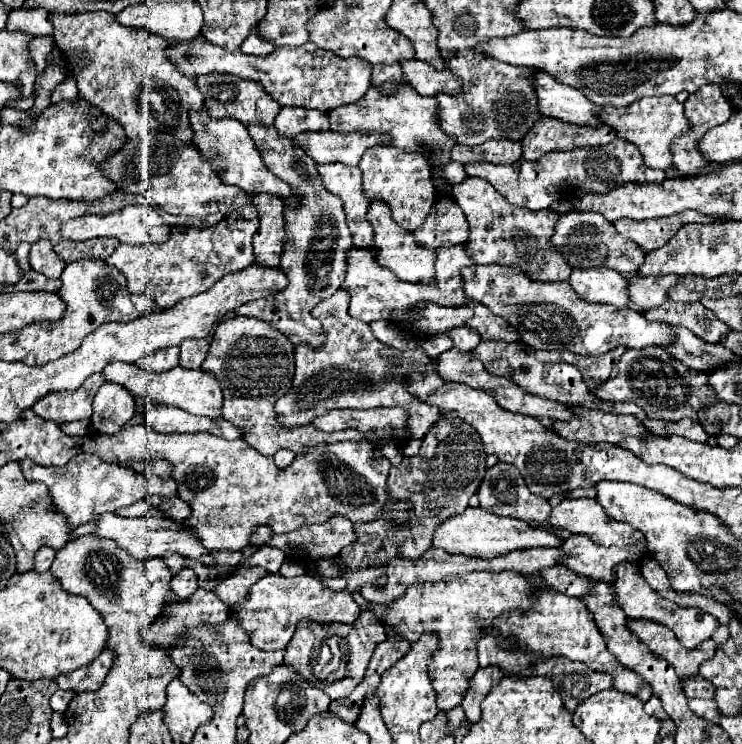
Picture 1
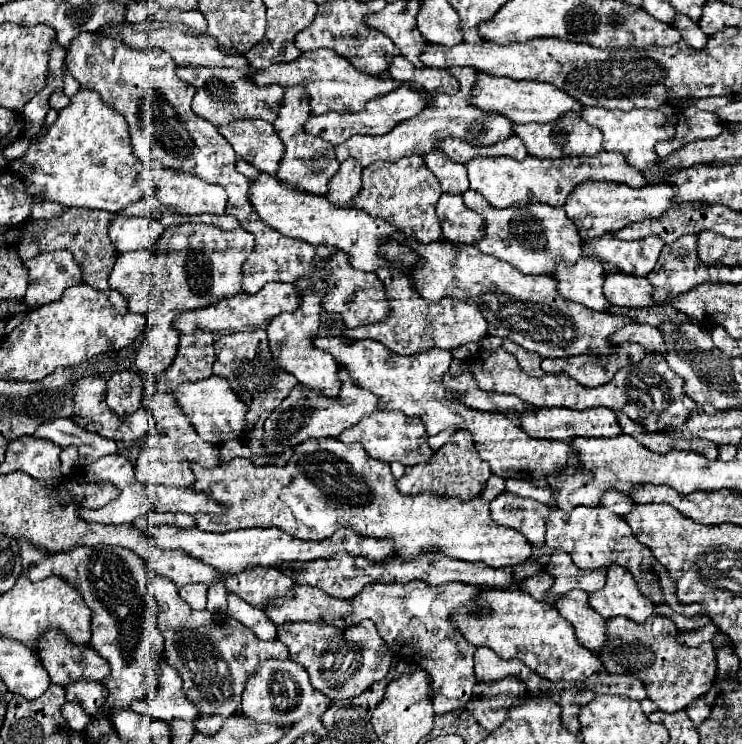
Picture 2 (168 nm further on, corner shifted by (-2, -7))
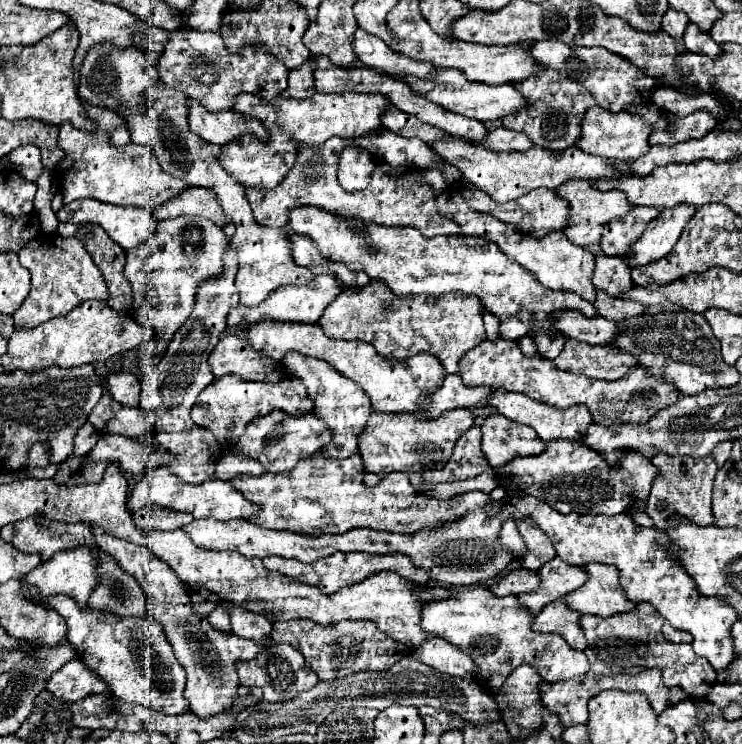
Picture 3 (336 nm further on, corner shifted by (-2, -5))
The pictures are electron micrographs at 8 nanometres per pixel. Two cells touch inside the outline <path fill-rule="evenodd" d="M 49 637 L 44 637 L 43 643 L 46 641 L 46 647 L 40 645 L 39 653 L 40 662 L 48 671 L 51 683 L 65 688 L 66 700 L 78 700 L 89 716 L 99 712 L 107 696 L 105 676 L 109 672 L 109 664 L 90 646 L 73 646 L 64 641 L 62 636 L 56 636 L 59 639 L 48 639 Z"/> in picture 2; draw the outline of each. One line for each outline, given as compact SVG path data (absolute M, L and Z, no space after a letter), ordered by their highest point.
M46 636L43 643L46 641L46 647L39 647L40 662L48 671L51 683L59 685L63 688L70 686L71 683L81 682L105 682L106 673L109 672L109 664L107 664L102 656L92 649L92 647L73 646L69 642L64 641L62 636L59 639L48 639Z
M81 682L71 683L65 688L66 700L78 700L82 707L85 707L86 713L91 716L99 712L102 708L103 700L106 700L107 689L105 682Z

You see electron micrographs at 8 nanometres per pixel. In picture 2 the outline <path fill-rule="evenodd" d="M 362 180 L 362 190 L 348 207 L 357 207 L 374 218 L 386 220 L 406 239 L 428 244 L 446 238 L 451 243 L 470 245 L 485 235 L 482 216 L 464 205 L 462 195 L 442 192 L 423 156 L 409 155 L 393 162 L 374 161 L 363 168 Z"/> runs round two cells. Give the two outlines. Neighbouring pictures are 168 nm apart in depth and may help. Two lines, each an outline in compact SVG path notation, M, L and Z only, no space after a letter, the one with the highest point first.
M409 155L398 161L374 161L363 168L362 190L348 207L357 207L374 218L386 220L406 239L417 243L434 243L443 238L436 215L436 202L442 196L437 177L432 174L423 156Z
M442 192L435 211L443 238L448 239L448 242L470 245L485 235L482 216L464 205L462 195Z

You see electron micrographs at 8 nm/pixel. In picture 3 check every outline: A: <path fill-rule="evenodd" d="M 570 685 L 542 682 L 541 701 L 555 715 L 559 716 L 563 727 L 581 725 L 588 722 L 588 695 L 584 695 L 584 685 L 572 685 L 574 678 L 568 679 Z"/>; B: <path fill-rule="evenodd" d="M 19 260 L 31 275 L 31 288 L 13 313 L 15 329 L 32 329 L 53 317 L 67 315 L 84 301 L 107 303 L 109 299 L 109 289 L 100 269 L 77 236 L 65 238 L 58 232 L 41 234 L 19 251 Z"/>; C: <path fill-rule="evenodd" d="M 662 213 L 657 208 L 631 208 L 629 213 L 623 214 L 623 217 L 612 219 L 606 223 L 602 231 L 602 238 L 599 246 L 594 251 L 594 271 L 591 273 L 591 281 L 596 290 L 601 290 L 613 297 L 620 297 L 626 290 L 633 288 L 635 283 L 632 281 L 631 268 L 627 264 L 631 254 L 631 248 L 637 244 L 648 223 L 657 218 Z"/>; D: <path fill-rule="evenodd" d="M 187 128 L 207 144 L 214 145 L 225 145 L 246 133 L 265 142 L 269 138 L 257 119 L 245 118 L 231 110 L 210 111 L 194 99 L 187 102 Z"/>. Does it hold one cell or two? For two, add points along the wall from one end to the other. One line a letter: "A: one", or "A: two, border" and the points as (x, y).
A: one
B: one
C: two, border (598, 249), (608, 255), (619, 256), (625, 261)
D: one

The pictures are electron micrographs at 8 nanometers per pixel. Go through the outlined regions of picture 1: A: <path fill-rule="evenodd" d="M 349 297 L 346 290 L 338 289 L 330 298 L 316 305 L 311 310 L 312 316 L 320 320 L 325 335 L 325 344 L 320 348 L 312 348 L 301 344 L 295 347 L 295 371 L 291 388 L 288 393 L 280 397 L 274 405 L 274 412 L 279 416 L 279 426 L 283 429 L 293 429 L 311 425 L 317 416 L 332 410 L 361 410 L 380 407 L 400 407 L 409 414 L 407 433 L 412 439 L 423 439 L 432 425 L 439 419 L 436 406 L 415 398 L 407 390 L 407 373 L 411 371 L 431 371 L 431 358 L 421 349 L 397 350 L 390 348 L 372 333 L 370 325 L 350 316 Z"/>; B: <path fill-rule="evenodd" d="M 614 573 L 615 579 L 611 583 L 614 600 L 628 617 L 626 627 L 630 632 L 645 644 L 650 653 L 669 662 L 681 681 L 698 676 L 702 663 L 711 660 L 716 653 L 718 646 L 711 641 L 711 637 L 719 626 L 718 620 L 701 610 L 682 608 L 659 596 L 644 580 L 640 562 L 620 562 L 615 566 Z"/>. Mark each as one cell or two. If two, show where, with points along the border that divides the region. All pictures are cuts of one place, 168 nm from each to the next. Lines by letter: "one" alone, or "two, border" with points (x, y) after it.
A: one
B: two, border (628, 618), (652, 619), (662, 623), (685, 647), (691, 648), (705, 639), (710, 639)

